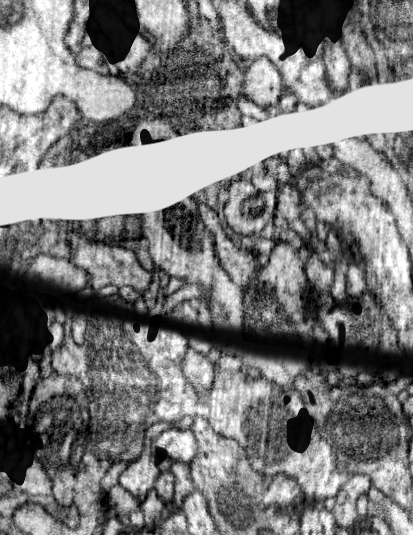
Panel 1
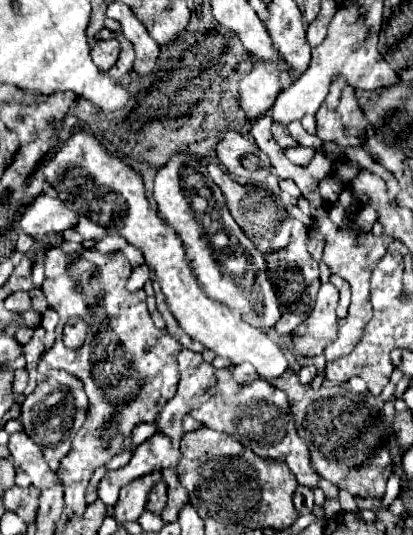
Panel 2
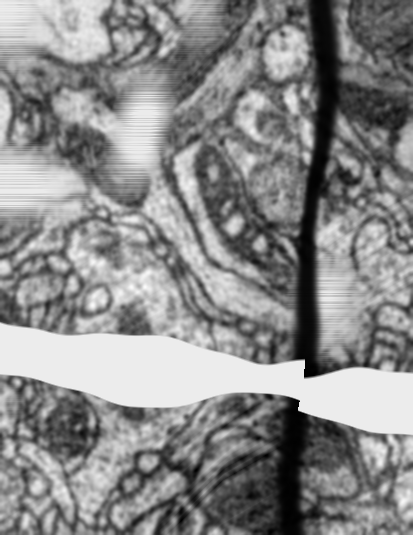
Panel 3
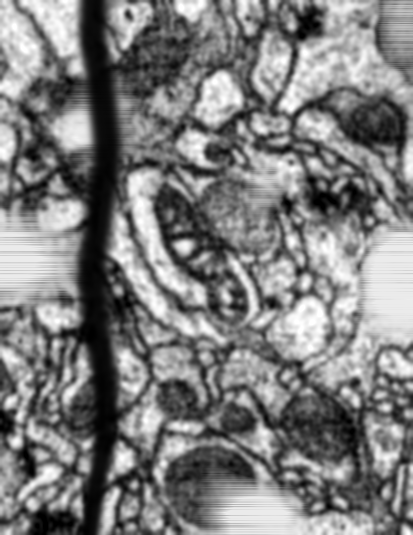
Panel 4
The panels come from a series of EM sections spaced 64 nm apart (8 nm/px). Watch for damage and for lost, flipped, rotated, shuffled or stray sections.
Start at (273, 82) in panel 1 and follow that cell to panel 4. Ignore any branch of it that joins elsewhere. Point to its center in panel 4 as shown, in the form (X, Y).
(221, 96)

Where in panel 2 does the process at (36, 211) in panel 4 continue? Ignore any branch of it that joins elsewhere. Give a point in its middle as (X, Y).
(45, 216)

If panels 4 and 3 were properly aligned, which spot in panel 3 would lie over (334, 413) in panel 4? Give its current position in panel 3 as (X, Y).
(317, 425)

